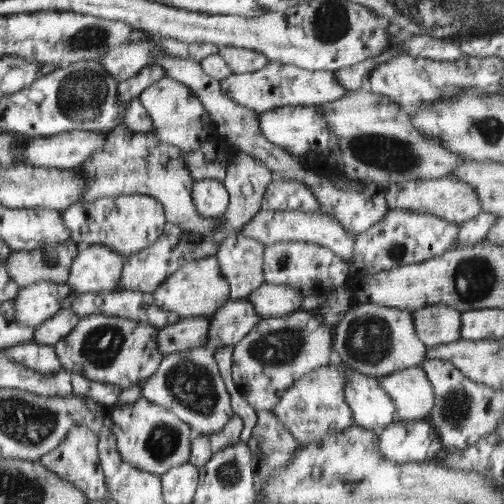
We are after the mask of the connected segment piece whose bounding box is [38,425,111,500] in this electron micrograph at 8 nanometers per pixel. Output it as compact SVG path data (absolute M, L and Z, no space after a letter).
M77 425L54 450L41 456L38 461L46 470L56 473L62 480L73 482L80 490L85 492L88 500L107 500L107 498L111 498L111 492L106 486L105 476L100 466L98 441L98 432Z

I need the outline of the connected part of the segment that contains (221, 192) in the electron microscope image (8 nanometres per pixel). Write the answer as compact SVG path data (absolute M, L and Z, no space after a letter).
M220 180L196 181L191 195L196 210L206 218L221 217L229 205L229 192Z

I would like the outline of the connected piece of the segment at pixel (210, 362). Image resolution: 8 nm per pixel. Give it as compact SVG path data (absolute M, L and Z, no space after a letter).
M198 346L196 349L167 354L155 374L141 384L142 397L173 412L180 420L202 434L222 430L234 412L228 387L214 361L213 352L214 349Z

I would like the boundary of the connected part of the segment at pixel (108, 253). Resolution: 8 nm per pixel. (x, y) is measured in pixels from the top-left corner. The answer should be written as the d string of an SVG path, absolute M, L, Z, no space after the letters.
M102 244L82 245L70 266L67 283L76 294L119 290L124 258Z

